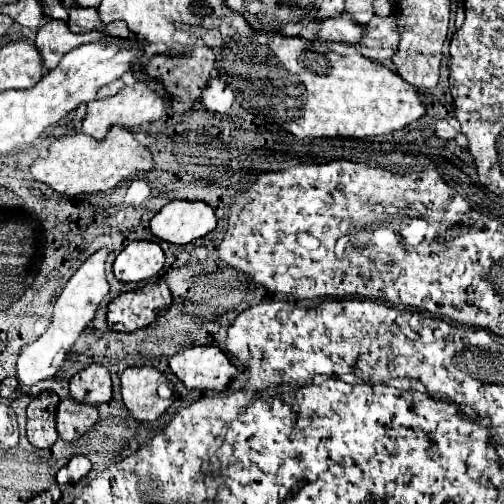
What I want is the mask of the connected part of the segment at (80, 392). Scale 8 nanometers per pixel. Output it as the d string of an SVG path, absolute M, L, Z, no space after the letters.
M90 365L70 379L70 395L80 403L100 405L112 399L110 371L102 365Z

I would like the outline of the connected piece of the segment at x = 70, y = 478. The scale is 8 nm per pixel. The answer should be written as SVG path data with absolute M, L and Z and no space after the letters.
M74 455L74 457L70 457L70 461L68 461L64 467L60 467L58 473L56 473L58 485L64 487L64 485L68 485L68 483L80 481L80 479L90 471L90 467L92 467L92 465L90 465L88 457L84 457L84 455Z

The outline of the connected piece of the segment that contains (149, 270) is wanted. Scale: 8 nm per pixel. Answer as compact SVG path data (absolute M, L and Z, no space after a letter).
M132 241L114 261L114 275L124 283L150 279L164 267L164 253L158 243Z

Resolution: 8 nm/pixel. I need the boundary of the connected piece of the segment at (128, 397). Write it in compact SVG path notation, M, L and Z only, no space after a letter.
M128 367L122 373L122 399L130 415L138 421L158 419L172 403L172 399L162 399L156 389L164 381L164 375L152 367Z

